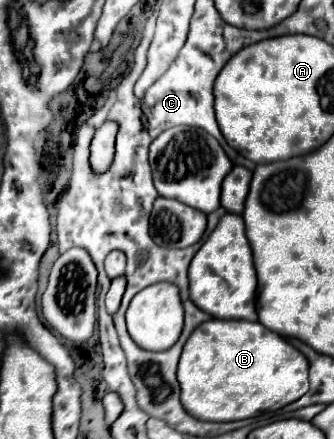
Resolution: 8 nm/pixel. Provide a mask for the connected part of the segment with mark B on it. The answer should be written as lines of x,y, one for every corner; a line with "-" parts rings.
208,319
194,329
186,341
180,363
178,363
178,383
182,389
182,407
200,421
240,421
256,417
264,411
276,411
308,391
308,359
294,349
278,333
268,331
258,321
220,321

